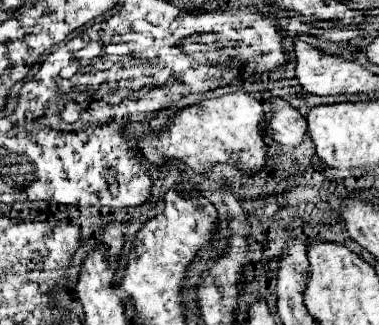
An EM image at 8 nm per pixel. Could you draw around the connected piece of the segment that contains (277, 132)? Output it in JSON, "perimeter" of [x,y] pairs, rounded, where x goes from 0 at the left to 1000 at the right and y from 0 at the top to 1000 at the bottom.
{"perimeter":[[[715,302],[710,326],[715,326],[715,351],[710,351],[710,375],[699,382],[699,406],[747,449],[763,455],[784,449],[810,400],[805,363],[778,332],[768,332],[763,314],[747,302]]]}

